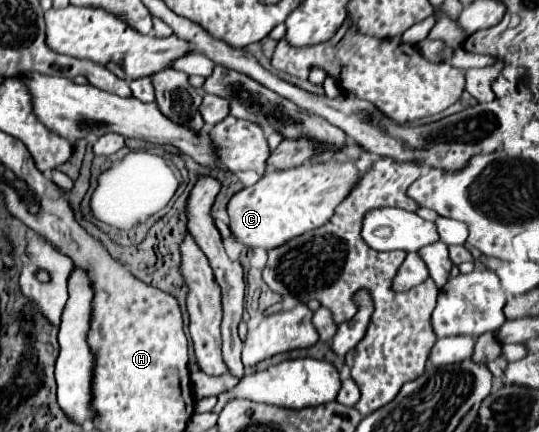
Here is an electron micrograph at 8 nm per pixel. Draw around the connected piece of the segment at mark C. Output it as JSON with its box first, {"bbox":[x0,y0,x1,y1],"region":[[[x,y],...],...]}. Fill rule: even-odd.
{"bbox":[228,158,360,250],"region":[[[332,158],[332,162],[302,164],[288,170],[268,170],[254,186],[232,196],[228,204],[230,230],[238,242],[246,244],[248,248],[262,246],[264,250],[272,250],[294,236],[326,224],[336,206],[350,194],[358,180],[360,172],[354,162],[336,158]]]}

